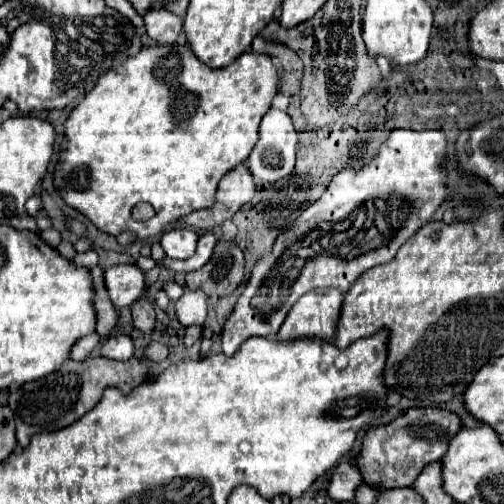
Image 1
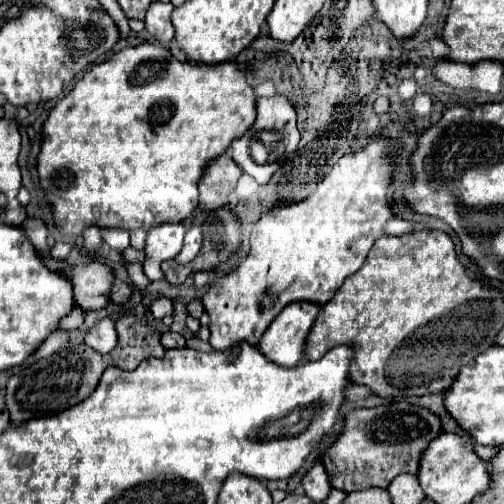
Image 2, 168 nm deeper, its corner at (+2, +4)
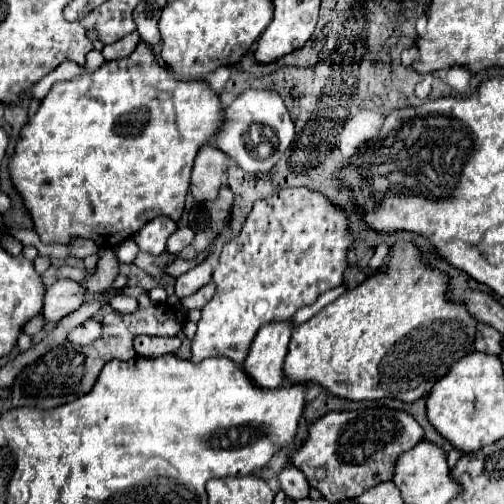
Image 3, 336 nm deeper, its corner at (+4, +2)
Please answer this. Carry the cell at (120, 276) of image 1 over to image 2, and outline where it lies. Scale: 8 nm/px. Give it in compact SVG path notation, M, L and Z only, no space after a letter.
M38 253L46 266L63 274L63 278L71 278L75 306L81 310L99 310L109 304L109 290L113 282L113 272L107 264L89 262L85 266L63 266L53 260L49 254Z

